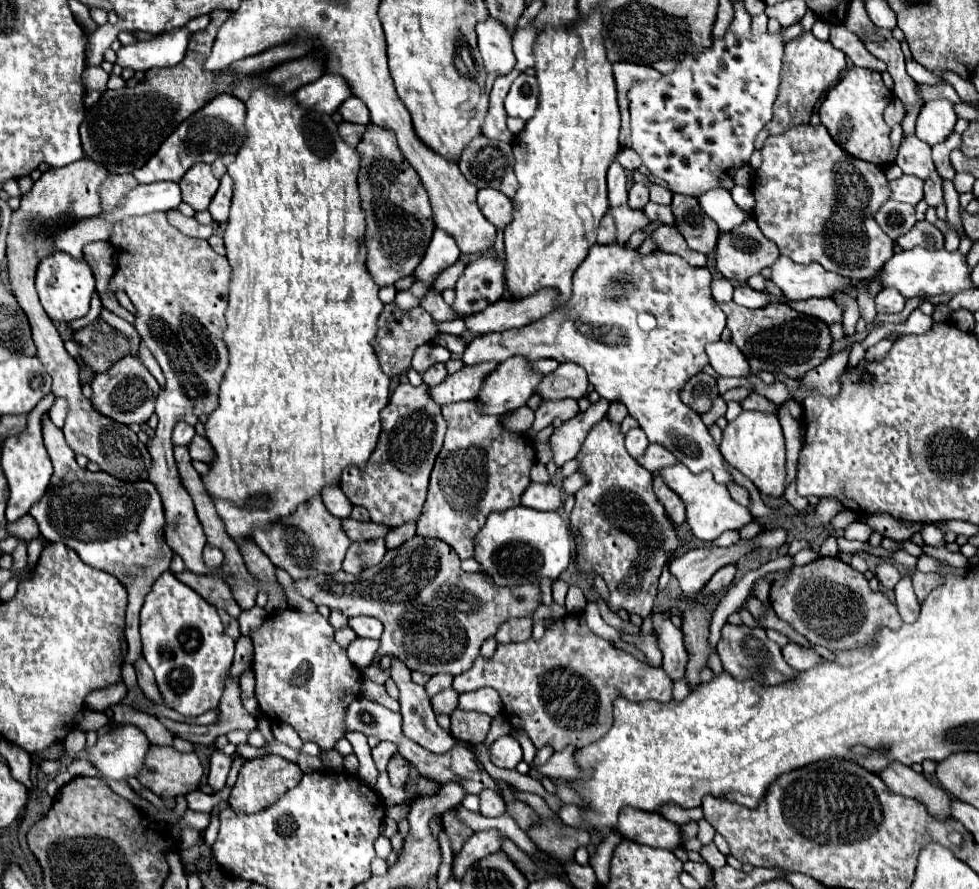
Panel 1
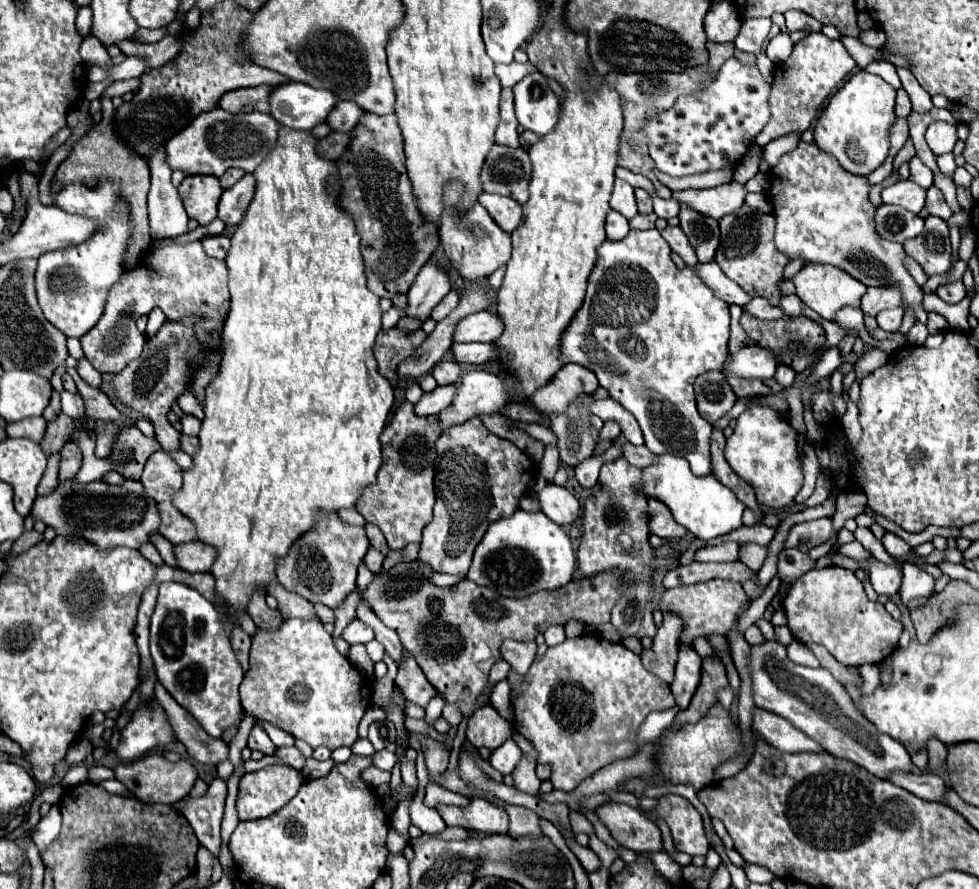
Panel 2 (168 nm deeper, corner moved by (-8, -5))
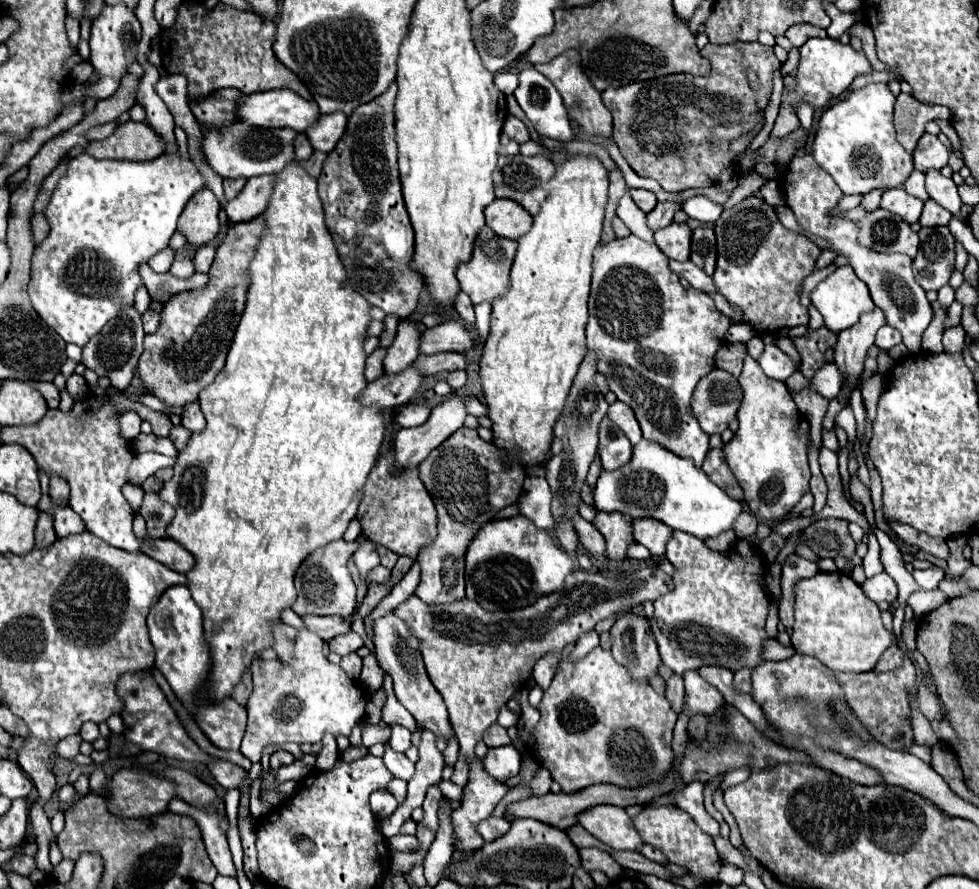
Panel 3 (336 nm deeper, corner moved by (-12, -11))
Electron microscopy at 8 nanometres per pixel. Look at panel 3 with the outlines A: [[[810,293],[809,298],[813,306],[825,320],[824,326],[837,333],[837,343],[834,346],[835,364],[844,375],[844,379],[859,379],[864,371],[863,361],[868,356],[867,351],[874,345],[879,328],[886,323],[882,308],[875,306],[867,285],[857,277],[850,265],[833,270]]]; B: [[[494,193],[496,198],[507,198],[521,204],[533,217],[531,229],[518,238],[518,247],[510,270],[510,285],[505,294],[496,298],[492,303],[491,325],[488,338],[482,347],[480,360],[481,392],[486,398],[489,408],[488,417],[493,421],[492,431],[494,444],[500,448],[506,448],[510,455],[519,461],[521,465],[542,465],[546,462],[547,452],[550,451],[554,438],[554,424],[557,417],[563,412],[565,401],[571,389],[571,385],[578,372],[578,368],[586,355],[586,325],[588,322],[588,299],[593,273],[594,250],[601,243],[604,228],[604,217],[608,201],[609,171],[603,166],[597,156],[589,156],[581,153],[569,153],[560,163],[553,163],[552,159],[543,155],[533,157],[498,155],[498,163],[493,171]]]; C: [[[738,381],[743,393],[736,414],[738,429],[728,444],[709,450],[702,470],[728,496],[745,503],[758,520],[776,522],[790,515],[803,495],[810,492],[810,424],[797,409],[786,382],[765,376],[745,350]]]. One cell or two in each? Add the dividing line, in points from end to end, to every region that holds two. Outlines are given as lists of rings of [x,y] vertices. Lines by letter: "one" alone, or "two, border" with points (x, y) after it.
A: two, border (876, 307), (866, 311), (850, 327), (842, 329), (837, 333)
B: two, border (554, 163), (554, 173), (543, 188), (545, 199), (540, 204), (538, 211), (532, 216)
C: two, border (722, 448), (724, 460), (742, 490), (744, 502)

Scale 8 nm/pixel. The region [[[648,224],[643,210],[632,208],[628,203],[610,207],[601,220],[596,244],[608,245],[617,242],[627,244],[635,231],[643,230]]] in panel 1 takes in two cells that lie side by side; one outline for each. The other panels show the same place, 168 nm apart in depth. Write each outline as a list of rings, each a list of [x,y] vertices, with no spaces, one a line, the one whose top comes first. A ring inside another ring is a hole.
[[[628,203],[610,207],[608,213],[612,215],[616,227],[616,242],[627,244],[629,237],[635,231],[643,230],[648,220],[644,218],[643,210],[632,208]]]
[[[607,212],[600,222],[596,244],[608,245],[613,242],[616,242],[616,227],[612,215]]]

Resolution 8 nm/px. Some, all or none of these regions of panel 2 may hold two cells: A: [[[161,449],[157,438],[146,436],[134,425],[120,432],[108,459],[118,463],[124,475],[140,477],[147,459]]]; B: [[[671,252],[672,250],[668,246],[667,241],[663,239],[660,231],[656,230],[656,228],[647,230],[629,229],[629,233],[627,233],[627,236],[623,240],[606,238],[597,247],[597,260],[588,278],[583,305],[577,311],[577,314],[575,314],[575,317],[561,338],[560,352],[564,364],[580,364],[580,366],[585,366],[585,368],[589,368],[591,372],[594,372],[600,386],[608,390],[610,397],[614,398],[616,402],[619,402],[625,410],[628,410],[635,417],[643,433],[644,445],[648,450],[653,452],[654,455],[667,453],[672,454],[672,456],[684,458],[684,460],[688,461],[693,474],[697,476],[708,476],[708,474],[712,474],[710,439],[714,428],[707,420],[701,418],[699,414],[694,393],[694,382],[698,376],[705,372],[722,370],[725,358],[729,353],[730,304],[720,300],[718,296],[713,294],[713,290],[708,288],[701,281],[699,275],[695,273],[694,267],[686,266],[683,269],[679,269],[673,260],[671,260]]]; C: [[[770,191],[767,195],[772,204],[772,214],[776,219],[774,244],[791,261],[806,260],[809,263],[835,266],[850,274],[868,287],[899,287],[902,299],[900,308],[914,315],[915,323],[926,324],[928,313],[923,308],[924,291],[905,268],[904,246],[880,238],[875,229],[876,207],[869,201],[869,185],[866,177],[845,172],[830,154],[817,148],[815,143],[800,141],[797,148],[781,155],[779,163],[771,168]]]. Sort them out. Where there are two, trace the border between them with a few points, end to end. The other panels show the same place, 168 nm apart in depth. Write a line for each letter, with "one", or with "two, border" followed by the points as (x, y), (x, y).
A: one
B: one
C: one

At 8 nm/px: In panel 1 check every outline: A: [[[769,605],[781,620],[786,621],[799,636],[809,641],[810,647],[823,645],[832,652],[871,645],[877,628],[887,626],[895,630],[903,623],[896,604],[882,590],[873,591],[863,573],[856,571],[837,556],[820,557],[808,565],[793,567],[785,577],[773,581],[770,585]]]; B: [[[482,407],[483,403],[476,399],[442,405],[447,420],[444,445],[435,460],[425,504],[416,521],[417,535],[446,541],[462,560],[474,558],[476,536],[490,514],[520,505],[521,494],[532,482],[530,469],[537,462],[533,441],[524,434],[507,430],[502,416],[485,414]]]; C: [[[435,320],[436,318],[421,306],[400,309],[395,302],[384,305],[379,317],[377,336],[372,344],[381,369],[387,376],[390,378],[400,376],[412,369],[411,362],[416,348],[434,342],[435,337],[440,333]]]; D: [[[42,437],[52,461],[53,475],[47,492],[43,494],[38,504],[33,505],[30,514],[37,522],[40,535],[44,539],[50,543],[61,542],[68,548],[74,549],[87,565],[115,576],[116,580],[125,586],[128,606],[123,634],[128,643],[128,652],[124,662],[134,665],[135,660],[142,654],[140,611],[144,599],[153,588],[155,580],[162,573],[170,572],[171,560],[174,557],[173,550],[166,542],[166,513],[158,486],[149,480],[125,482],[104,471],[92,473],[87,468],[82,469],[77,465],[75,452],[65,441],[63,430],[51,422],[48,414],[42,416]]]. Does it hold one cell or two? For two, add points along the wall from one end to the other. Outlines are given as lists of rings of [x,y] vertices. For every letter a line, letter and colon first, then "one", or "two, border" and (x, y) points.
A: one
B: one
C: one
D: one

